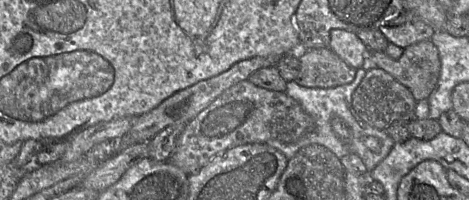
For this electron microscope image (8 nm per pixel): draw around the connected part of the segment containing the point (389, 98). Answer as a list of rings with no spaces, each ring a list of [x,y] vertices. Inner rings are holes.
[[[380,68],[368,70],[352,94],[352,108],[369,126],[385,131],[398,120],[412,121],[415,118],[417,101],[411,91]]]

